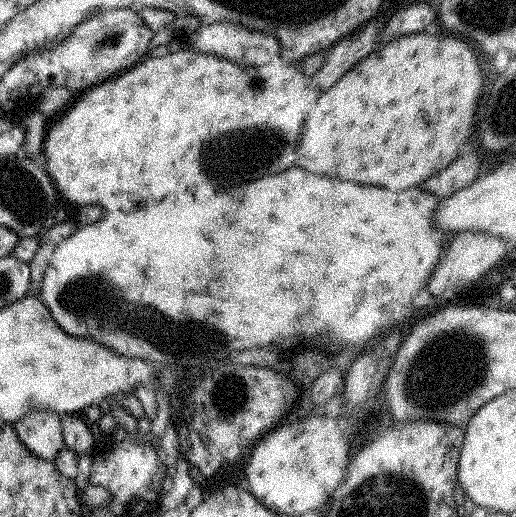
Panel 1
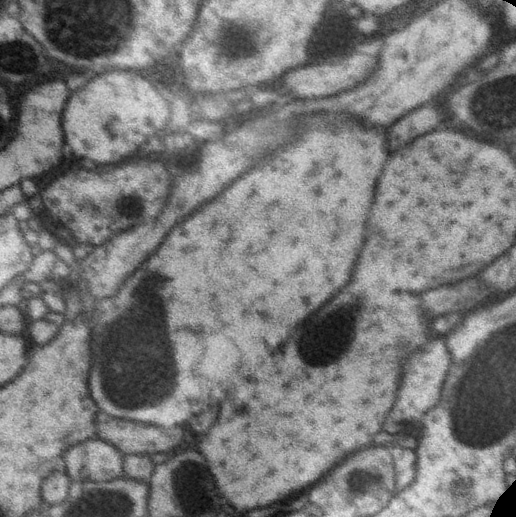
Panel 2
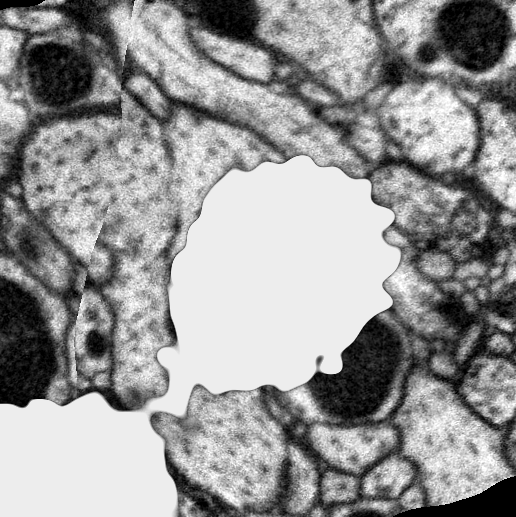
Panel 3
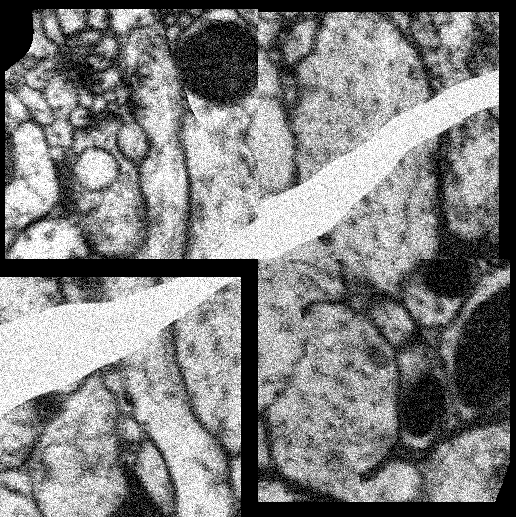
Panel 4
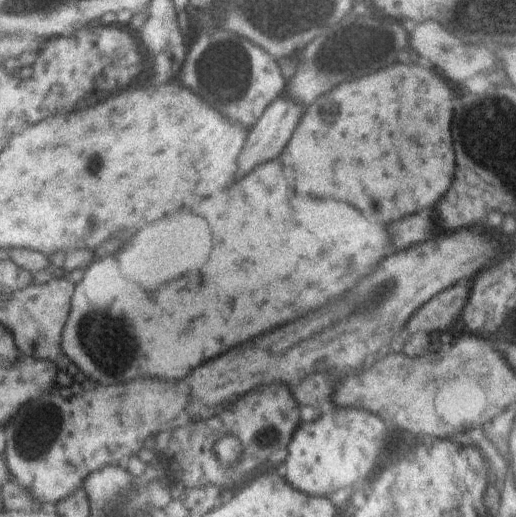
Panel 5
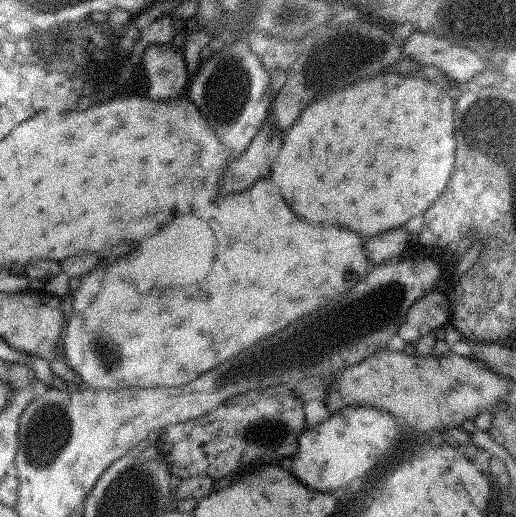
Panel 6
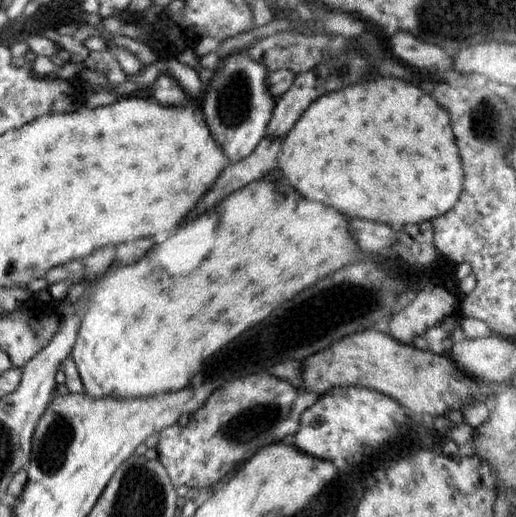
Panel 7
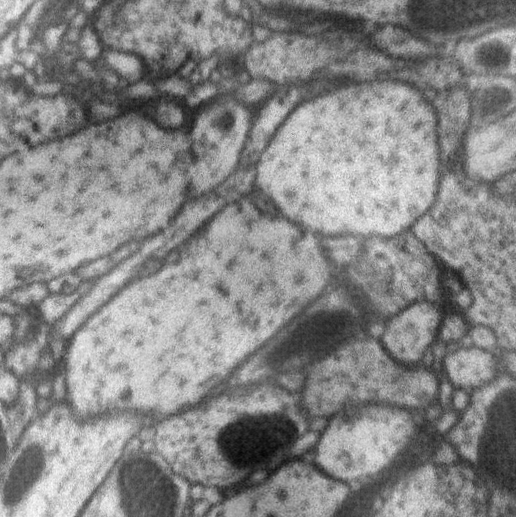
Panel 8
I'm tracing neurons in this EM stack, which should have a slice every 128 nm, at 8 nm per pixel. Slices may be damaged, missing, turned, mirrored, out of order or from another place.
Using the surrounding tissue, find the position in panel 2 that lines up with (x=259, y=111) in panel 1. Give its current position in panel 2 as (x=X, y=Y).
(x=386, y=333)

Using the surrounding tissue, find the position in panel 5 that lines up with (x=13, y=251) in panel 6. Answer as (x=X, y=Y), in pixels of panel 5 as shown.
(x=17, y=254)

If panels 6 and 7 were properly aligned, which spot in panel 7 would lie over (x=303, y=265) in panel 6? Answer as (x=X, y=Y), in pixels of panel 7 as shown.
(x=299, y=240)

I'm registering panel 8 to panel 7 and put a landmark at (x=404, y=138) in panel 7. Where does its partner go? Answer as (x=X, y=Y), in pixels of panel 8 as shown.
(x=392, y=137)

